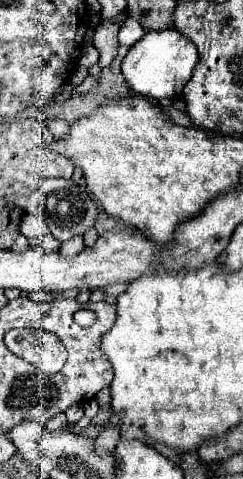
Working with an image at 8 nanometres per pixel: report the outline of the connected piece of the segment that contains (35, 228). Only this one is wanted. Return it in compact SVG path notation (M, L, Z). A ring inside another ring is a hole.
M25 214L21 220L21 226L19 226L19 232L27 238L41 238L43 234L49 232L49 228L43 218L39 218L35 214Z

